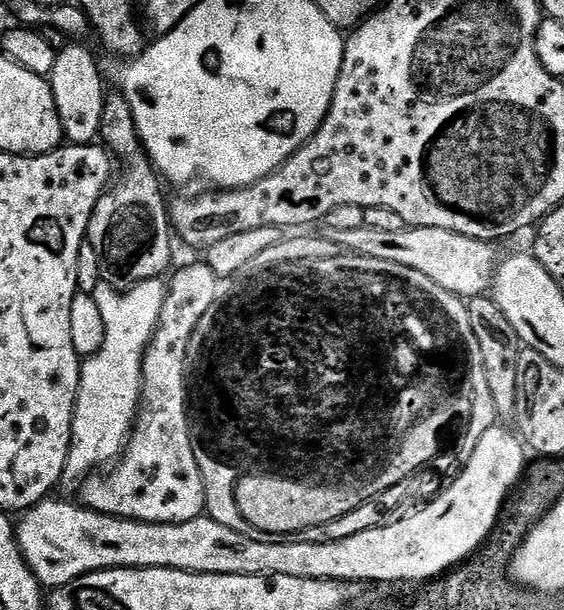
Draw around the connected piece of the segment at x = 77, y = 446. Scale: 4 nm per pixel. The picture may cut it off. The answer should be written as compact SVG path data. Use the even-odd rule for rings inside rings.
M163 278L142 281L129 291L116 291L109 283L100 281L90 292L98 305L98 313L102 313L106 337L100 351L87 356L80 368L76 412L72 414L72 444L64 466L65 484L79 484L95 472L92 471L95 467L107 468L123 455L142 402L140 362L144 359L144 351L158 325L162 301L166 301L167 292Z

